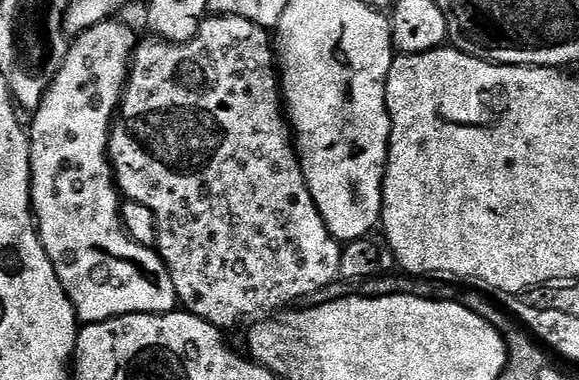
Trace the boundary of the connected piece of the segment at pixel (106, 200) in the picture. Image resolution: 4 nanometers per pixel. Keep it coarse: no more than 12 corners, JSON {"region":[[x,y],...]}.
{"region":[[77,34],[28,121],[38,237],[91,325],[173,313],[133,240],[110,130],[134,60]]}

